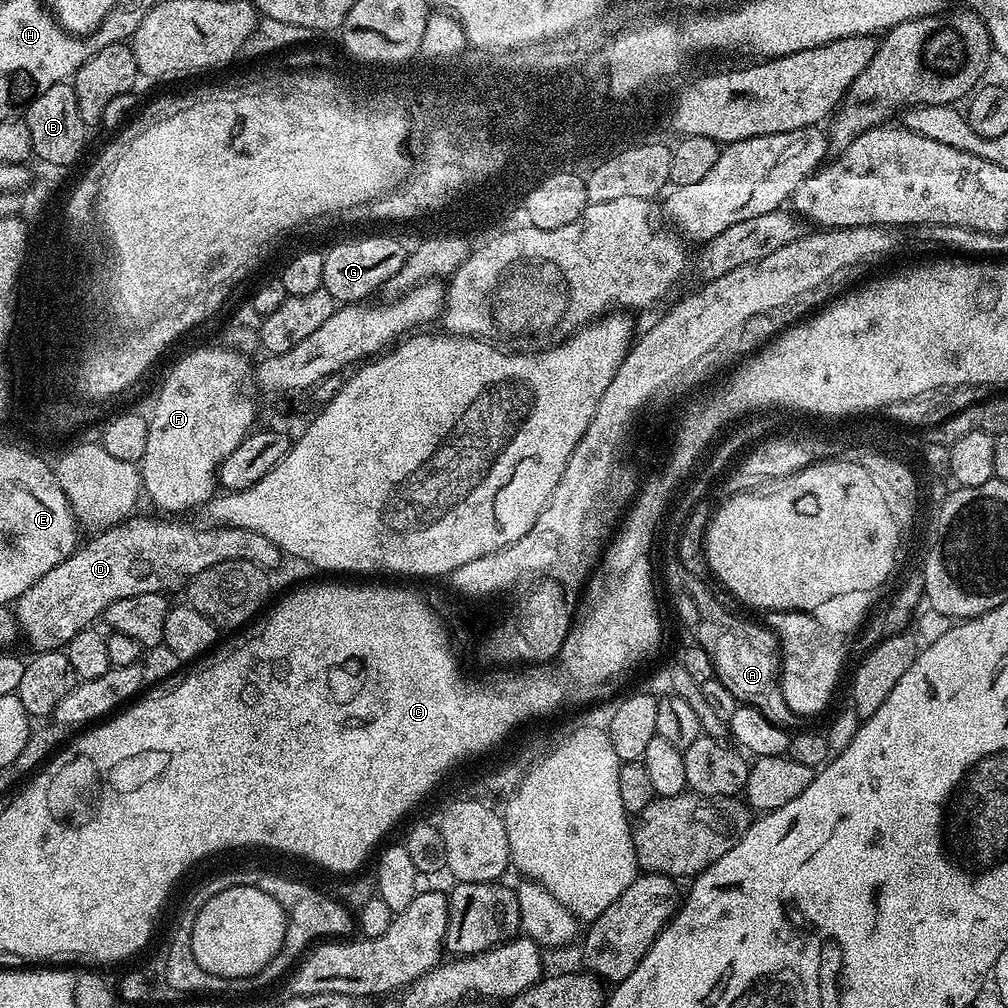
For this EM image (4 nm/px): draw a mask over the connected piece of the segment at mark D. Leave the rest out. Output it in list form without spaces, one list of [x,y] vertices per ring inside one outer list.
[[[156,520],[127,521],[128,529],[124,526],[112,526],[109,532],[101,534],[97,540],[92,540],[88,545],[77,547],[76,551],[63,560],[50,574],[46,574],[30,590],[26,590],[14,602],[14,613],[19,621],[23,635],[28,635],[32,640],[40,640],[39,647],[44,650],[56,650],[67,645],[74,634],[82,629],[95,625],[96,619],[101,619],[107,605],[115,600],[127,596],[136,596],[140,592],[160,592],[160,584],[180,584],[192,579],[193,576],[202,574],[215,564],[221,564],[230,559],[249,560],[260,565],[265,570],[272,567],[282,559],[282,553],[270,538],[252,532],[249,528],[229,528],[227,526],[203,526],[195,528],[192,524],[159,524]]]

